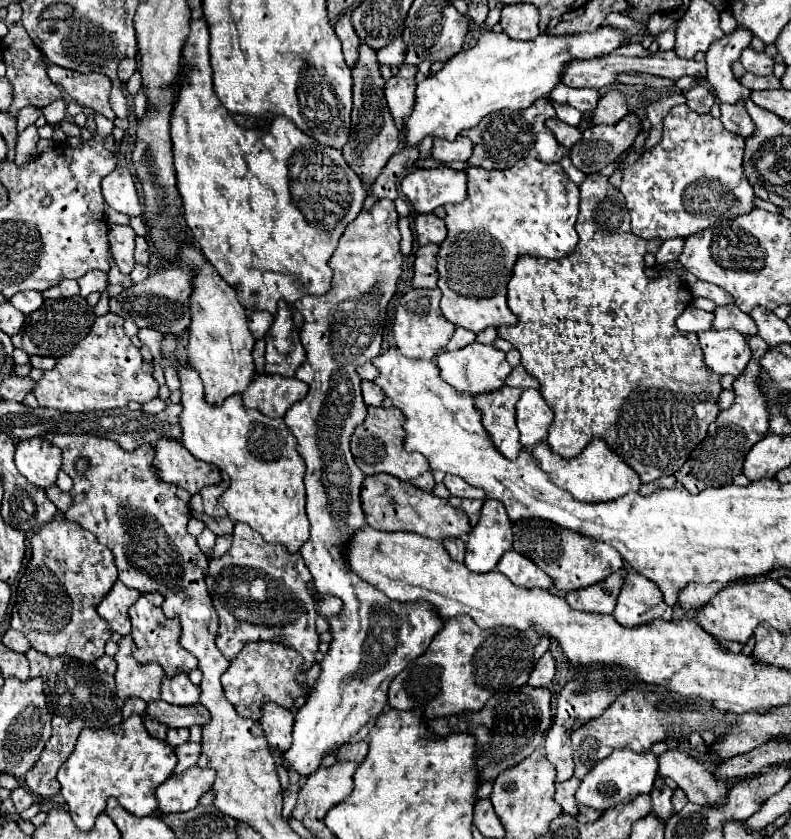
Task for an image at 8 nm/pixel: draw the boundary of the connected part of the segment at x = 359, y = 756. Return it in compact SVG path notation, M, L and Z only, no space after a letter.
M356 742L356 744L344 744L336 752L336 760L352 760L356 764L362 764L368 754L368 744L366 742Z

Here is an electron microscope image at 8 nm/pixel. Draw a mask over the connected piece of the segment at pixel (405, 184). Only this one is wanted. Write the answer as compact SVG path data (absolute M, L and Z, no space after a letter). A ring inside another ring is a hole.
M446 166L418 168L402 178L400 190L416 212L430 214L438 206L466 200L466 174Z

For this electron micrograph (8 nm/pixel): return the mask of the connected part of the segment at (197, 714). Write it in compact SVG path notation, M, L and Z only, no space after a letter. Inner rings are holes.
M164 700L150 702L146 706L146 716L152 716L152 718L156 718L168 726L176 726L176 728L190 728L194 724L202 726L210 720L210 712L206 712L206 708L202 708L202 704L172 706L172 704L166 704Z

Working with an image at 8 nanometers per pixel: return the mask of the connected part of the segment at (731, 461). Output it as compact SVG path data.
M752 336L748 338L748 344L752 348L752 360L746 368L746 372L742 376L738 376L734 380L734 404L728 410L722 410L718 414L718 418L710 424L706 438L702 440L702 444L698 444L698 448L690 454L690 458L686 460L686 464L682 468L678 468L676 478L678 482L692 494L704 490L704 488L720 488L724 484L730 484L732 478L736 474L742 472L742 464L746 454L750 452L750 448L762 440L768 430L770 430L770 414L766 408L766 396L762 396L760 390L760 358L766 354L768 344L760 338L760 336Z

